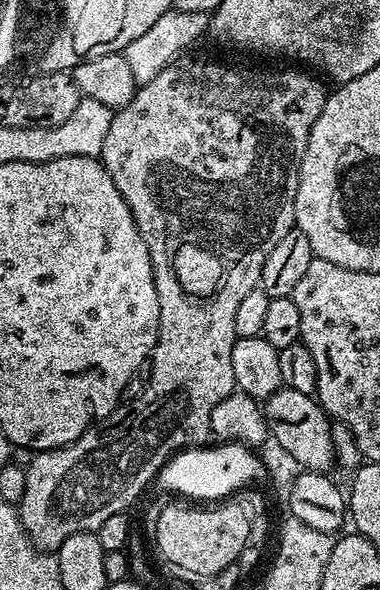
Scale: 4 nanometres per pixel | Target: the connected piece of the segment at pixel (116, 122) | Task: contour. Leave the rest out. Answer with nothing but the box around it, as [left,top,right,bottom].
[16,56,328,551]

